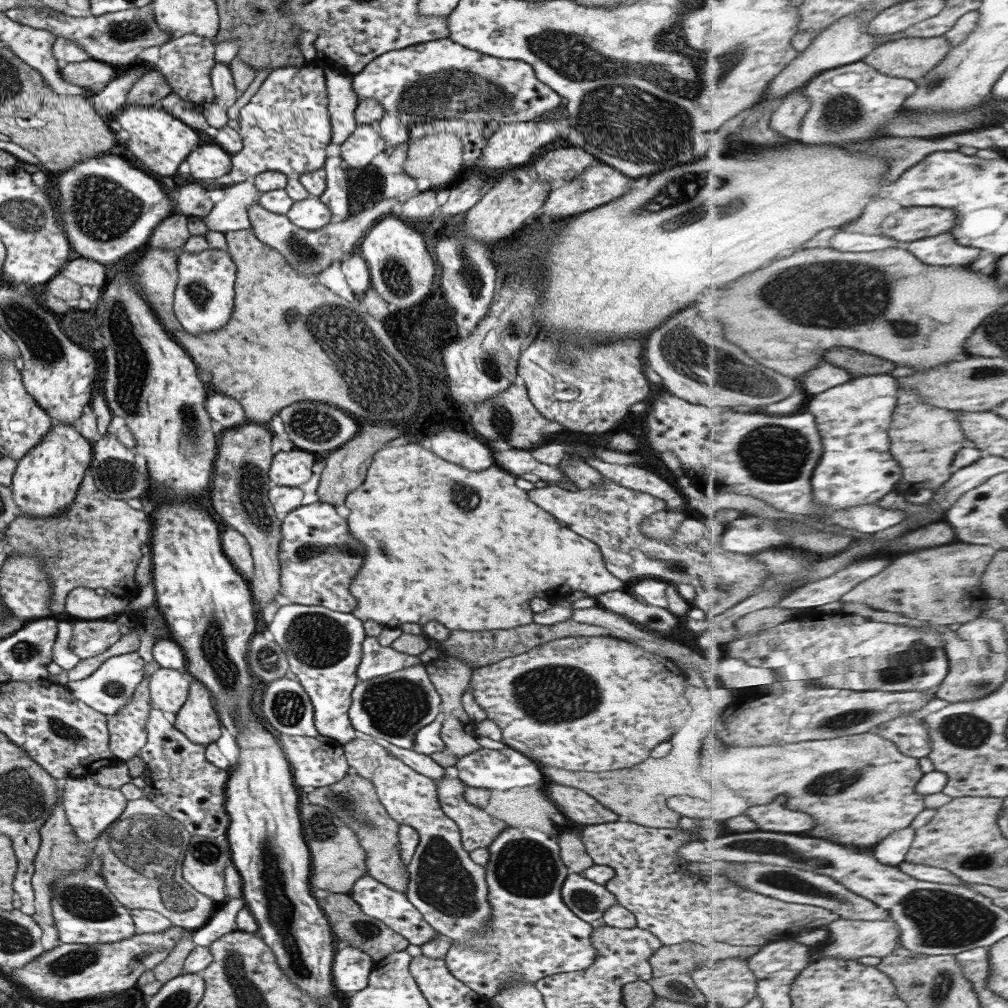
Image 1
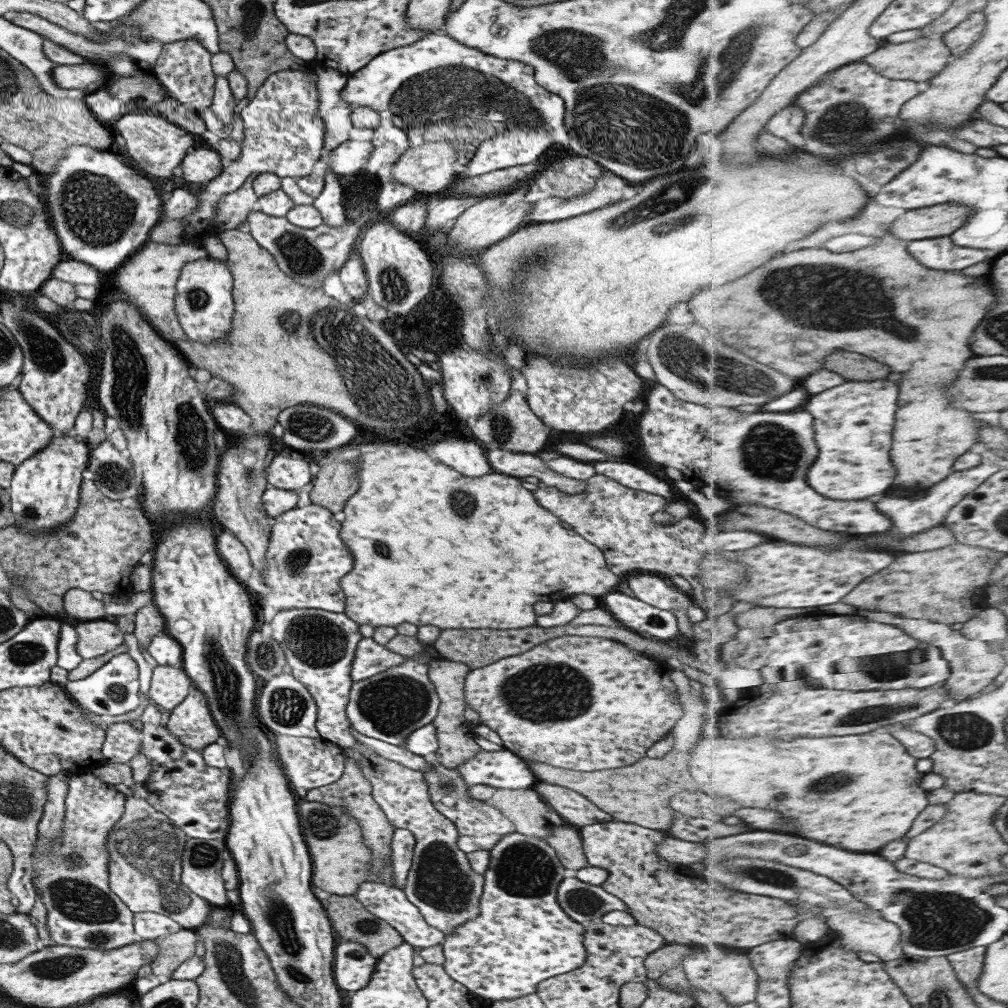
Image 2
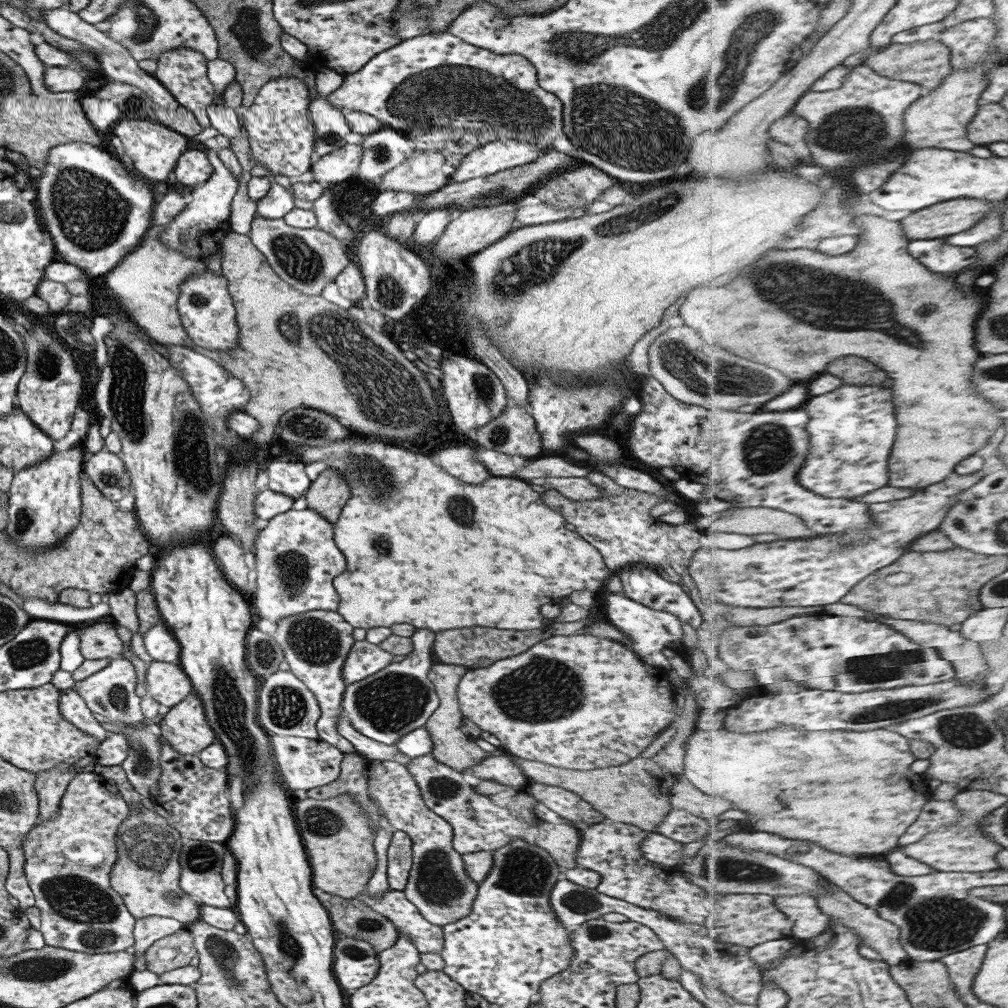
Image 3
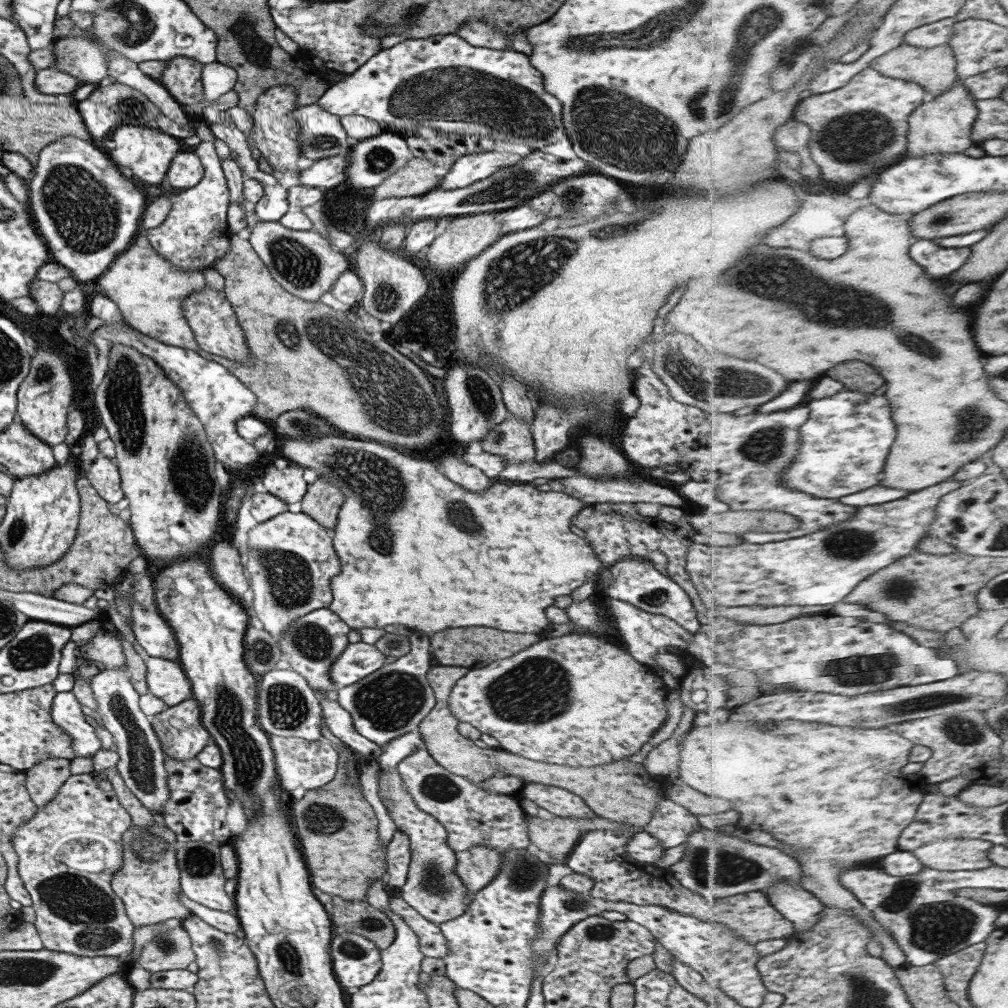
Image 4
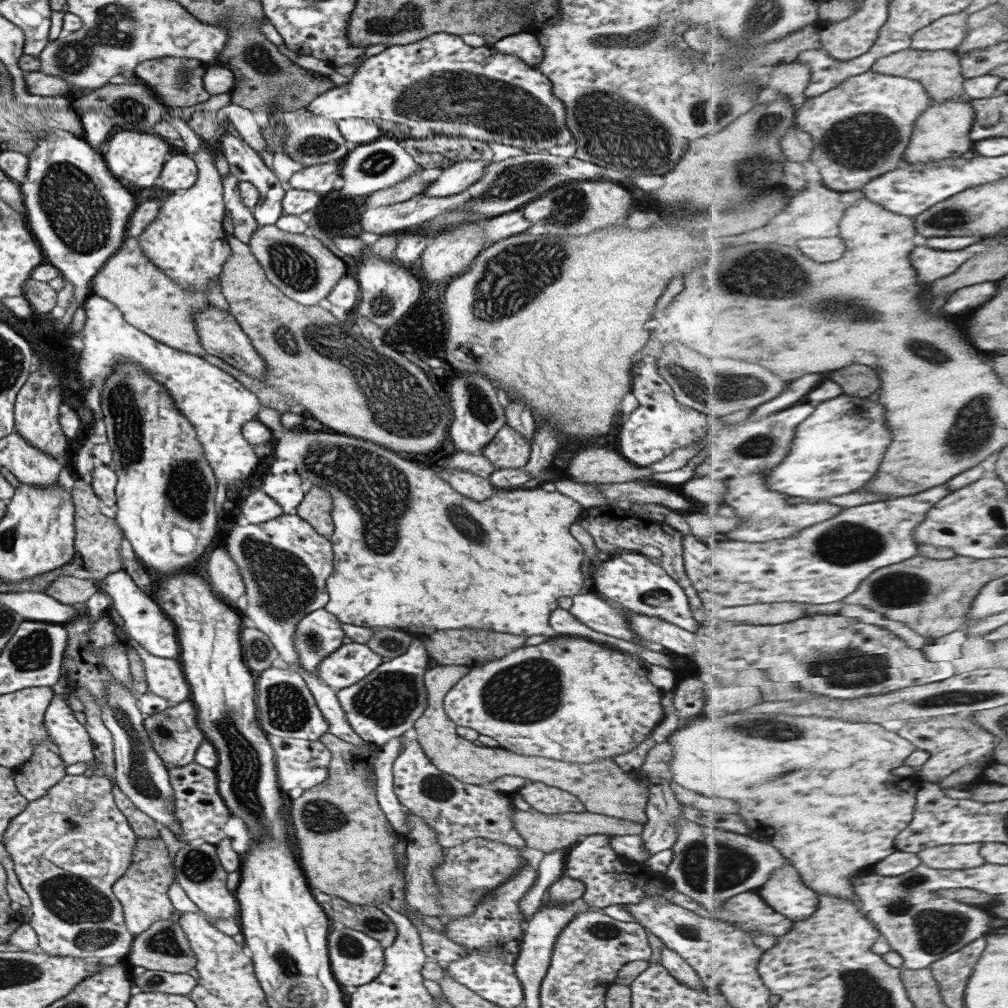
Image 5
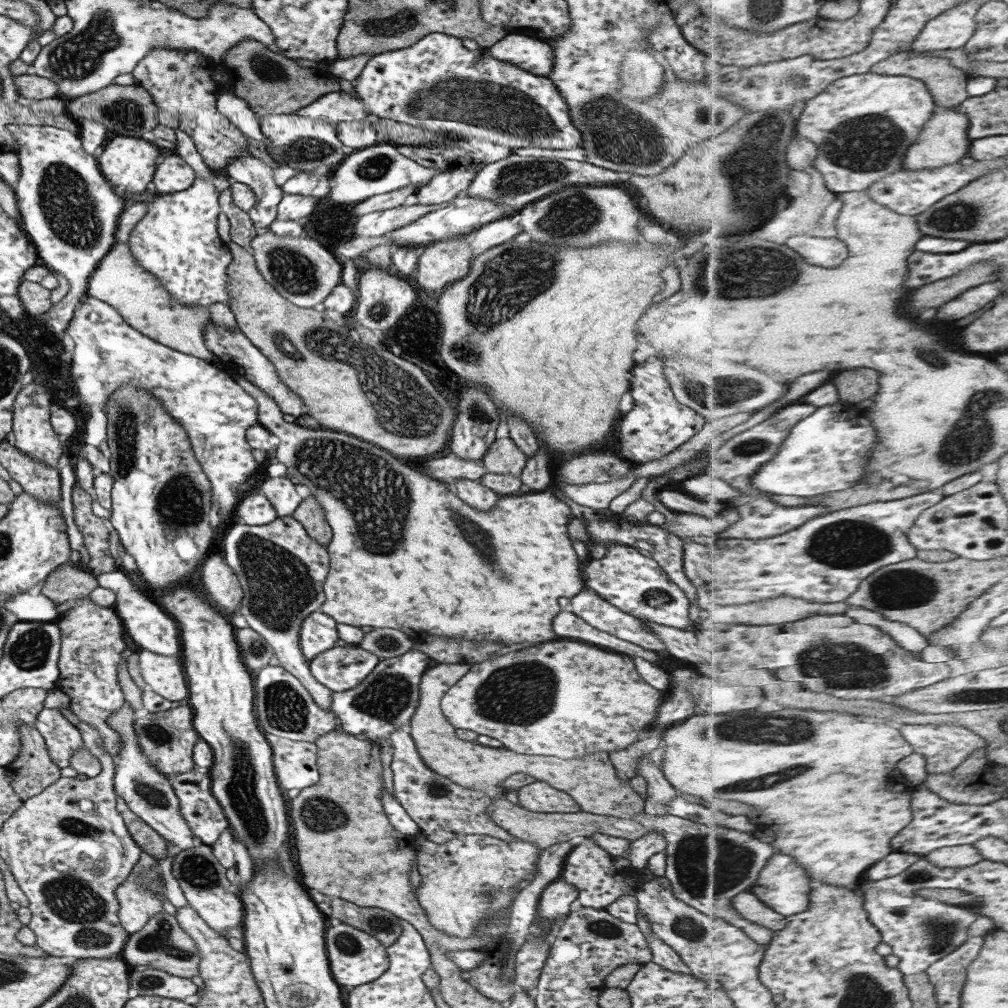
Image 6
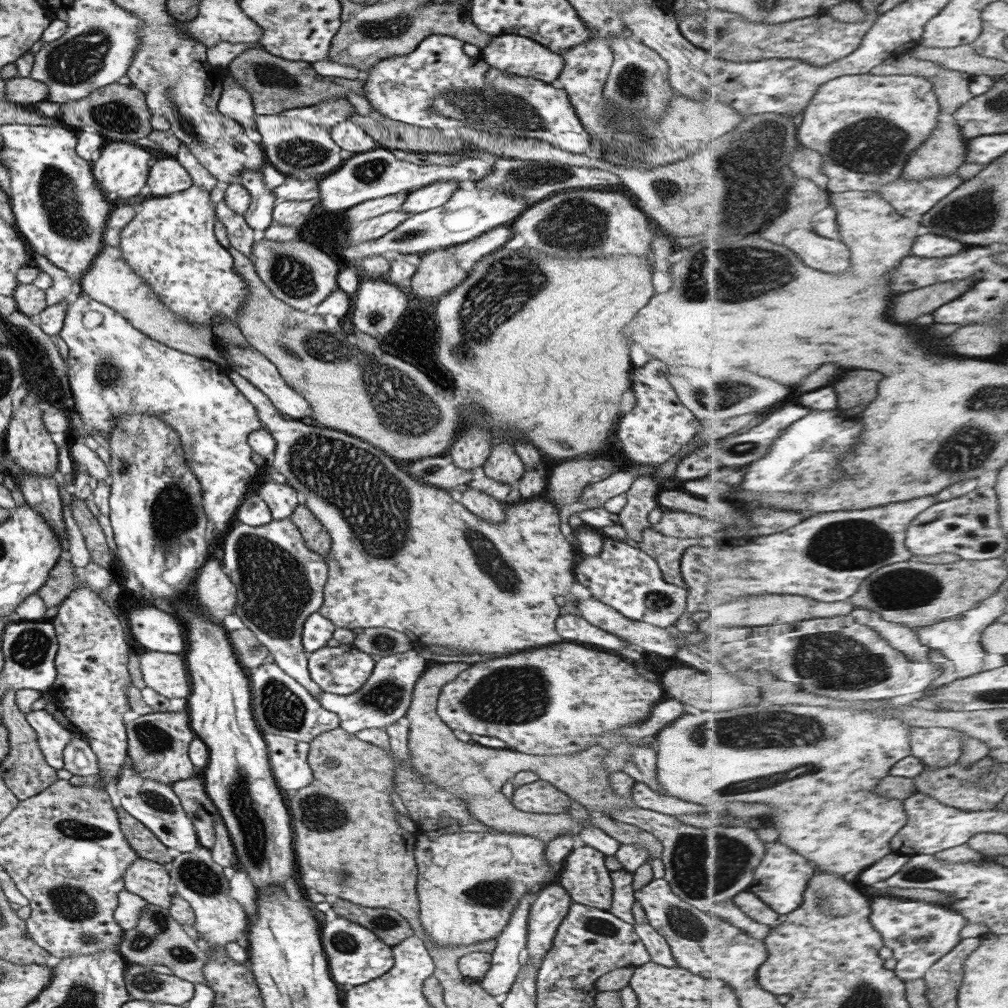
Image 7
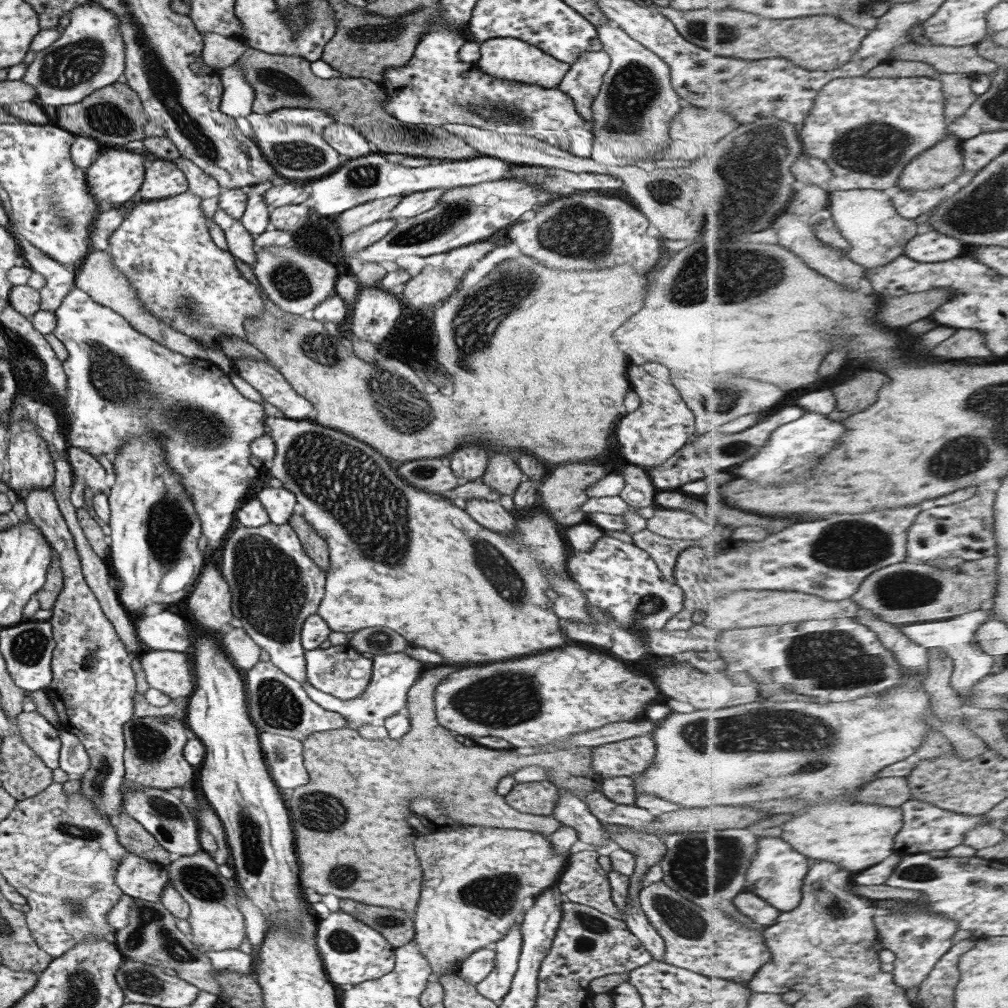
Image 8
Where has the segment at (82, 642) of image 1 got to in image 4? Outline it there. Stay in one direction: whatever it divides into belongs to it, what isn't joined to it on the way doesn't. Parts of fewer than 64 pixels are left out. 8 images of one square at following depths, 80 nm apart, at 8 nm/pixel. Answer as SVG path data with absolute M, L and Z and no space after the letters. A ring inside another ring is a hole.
M106 630L94 635L79 648L79 655L83 659L101 662L105 670L117 670L117 668L126 670L125 658L118 638L111 636Z

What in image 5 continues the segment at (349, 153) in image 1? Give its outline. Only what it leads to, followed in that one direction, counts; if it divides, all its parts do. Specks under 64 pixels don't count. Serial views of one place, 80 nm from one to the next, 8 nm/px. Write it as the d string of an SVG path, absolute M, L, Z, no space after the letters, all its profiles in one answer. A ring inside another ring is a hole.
M341 160L307 166L307 168L295 172L286 181L291 190L309 190L309 192L315 192L317 196L321 197L331 192L333 182L339 177L340 162Z

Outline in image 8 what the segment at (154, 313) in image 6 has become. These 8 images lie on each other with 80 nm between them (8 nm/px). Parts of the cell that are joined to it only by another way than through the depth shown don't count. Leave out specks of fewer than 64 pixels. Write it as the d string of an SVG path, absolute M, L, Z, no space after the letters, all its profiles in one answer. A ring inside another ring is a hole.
M93 251L86 254L81 266L73 270L73 286L85 292L95 303L105 306L113 312L119 313L139 334L143 334L152 341L157 342L161 346L167 347L173 352L178 352L187 358L196 358L199 361L209 361L213 365L217 365L221 372L225 375L229 371L234 370L231 361L221 352L219 348L211 348L207 345L201 345L199 341L193 340L186 334L181 334L171 325L160 321L155 315L152 315L147 308L141 306L141 302L137 300L135 290L131 290L132 286L126 280L123 273L112 263L107 251Z

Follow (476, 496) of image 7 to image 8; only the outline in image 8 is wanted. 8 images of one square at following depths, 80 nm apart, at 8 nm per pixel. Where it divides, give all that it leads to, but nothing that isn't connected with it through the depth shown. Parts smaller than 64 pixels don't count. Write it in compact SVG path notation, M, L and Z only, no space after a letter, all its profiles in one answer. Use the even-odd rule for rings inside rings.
M483 499L466 500L464 510L477 524L492 530L493 532L511 532L514 528L515 519L513 515L501 505L493 501Z

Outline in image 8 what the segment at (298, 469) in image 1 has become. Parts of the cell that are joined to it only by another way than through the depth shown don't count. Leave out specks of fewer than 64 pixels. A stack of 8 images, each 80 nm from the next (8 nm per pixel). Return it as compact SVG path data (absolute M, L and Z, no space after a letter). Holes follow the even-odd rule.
M268 485L261 488L256 494L256 499L266 510L269 523L273 524L287 523L296 504L295 495L283 486L273 488Z

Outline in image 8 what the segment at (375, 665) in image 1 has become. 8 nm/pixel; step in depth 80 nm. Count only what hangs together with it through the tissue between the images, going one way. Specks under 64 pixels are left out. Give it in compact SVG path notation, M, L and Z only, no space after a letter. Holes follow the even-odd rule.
M348 644L339 646L330 646L325 648L315 648L303 652L303 660L305 662L305 680L312 687L321 692L335 696L339 700L353 700L359 698L363 689L369 684L371 677L372 660L360 656Z

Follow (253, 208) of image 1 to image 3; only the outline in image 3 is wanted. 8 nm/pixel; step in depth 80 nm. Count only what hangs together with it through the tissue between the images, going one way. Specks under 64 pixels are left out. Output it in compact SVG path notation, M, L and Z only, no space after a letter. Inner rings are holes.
M260 217L255 218L250 223L250 230L247 235L252 242L252 245L259 250L266 258L271 270L283 281L286 282L293 290L301 292L305 296L317 296L323 290L323 286L334 278L347 266L349 258L345 254L348 252L348 244L342 243L335 237L327 235L323 230L318 230L316 227L307 228L291 228L287 226L282 219L263 219Z

